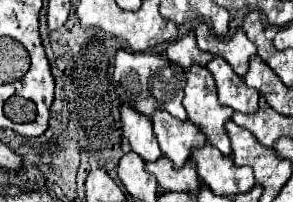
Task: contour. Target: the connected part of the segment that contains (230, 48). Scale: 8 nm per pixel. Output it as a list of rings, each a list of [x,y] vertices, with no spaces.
[[[239,30],[231,40],[223,42],[217,56],[223,56],[237,76],[245,76],[249,70],[249,60],[257,54],[257,46]]]

